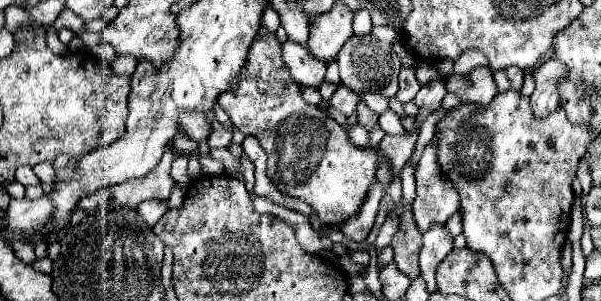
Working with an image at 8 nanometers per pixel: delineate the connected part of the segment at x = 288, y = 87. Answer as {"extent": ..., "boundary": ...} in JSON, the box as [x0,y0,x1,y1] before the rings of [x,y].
{"extent":[219,26,383,226],"boundary":[[[265,26],[259,28],[259,32],[249,48],[247,60],[245,60],[245,70],[241,70],[241,86],[237,90],[231,90],[229,94],[221,94],[219,106],[221,106],[221,102],[223,102],[223,110],[233,120],[233,126],[239,128],[247,136],[249,134],[255,136],[261,142],[265,154],[267,154],[267,176],[281,194],[305,200],[311,208],[315,208],[321,222],[325,222],[329,226],[337,226],[359,214],[359,210],[367,198],[369,186],[373,186],[377,182],[375,174],[383,162],[381,154],[377,154],[375,150],[357,148],[349,140],[349,134],[323,108],[311,106],[301,98],[301,86],[297,82],[293,82],[293,78],[289,76],[289,68],[285,68],[285,62],[281,58],[281,44],[277,40],[277,36],[273,32],[269,32]]]}

